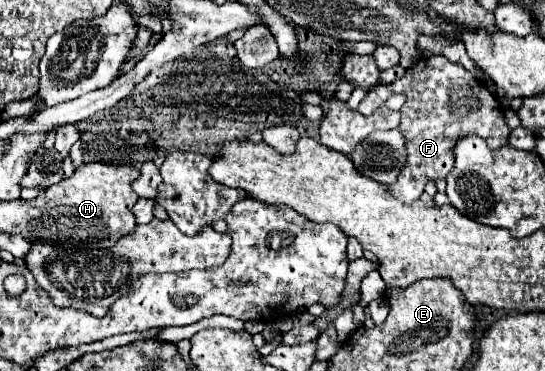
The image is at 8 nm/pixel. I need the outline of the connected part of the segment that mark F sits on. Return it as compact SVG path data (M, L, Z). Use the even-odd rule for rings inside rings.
M444 55L422 57L416 61L416 65L406 69L404 75L396 81L376 85L360 101L358 113L374 113L378 107L386 103L390 95L396 93L406 97L406 103L400 109L402 119L398 131L404 135L408 151L408 159L402 167L402 173L398 175L398 181L388 185L390 193L398 201L414 203L424 193L428 181L448 177L450 169L454 167L454 145L460 137L474 133L482 137L490 149L498 149L508 143L510 127L504 121L504 107L468 69L462 67L462 63L452 63Z

